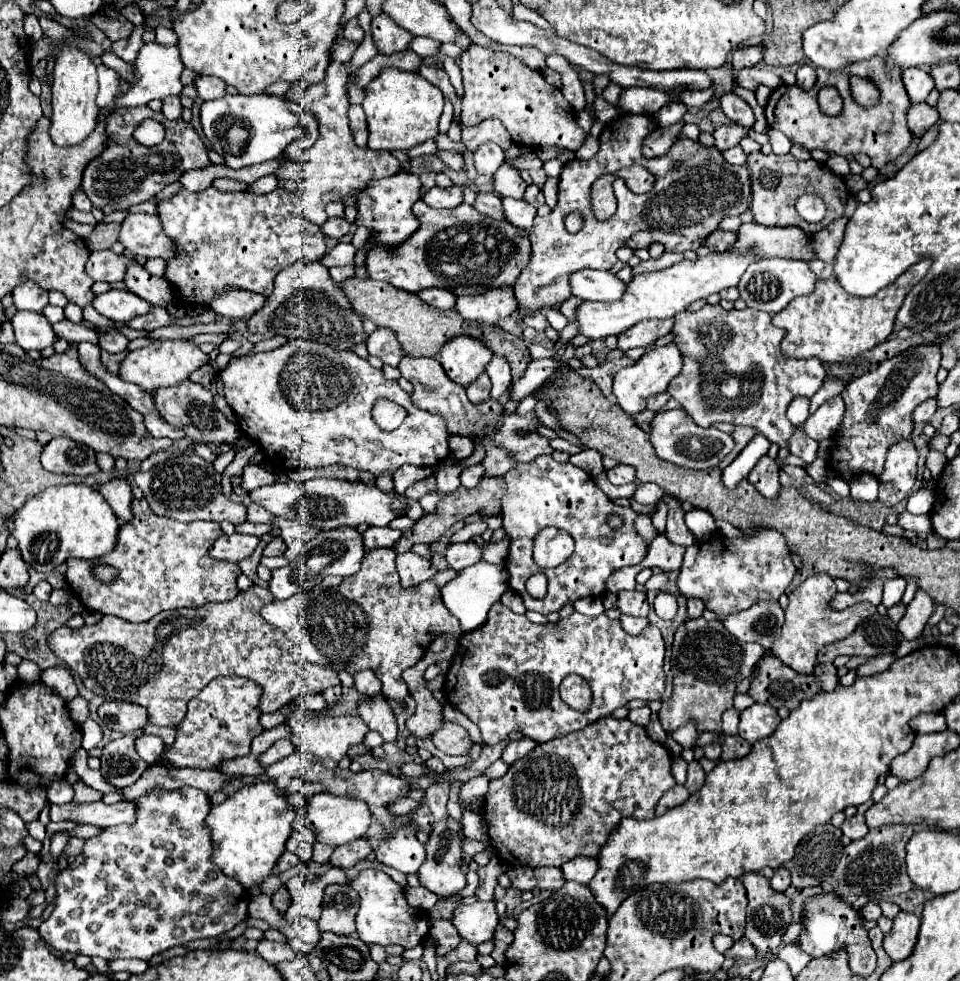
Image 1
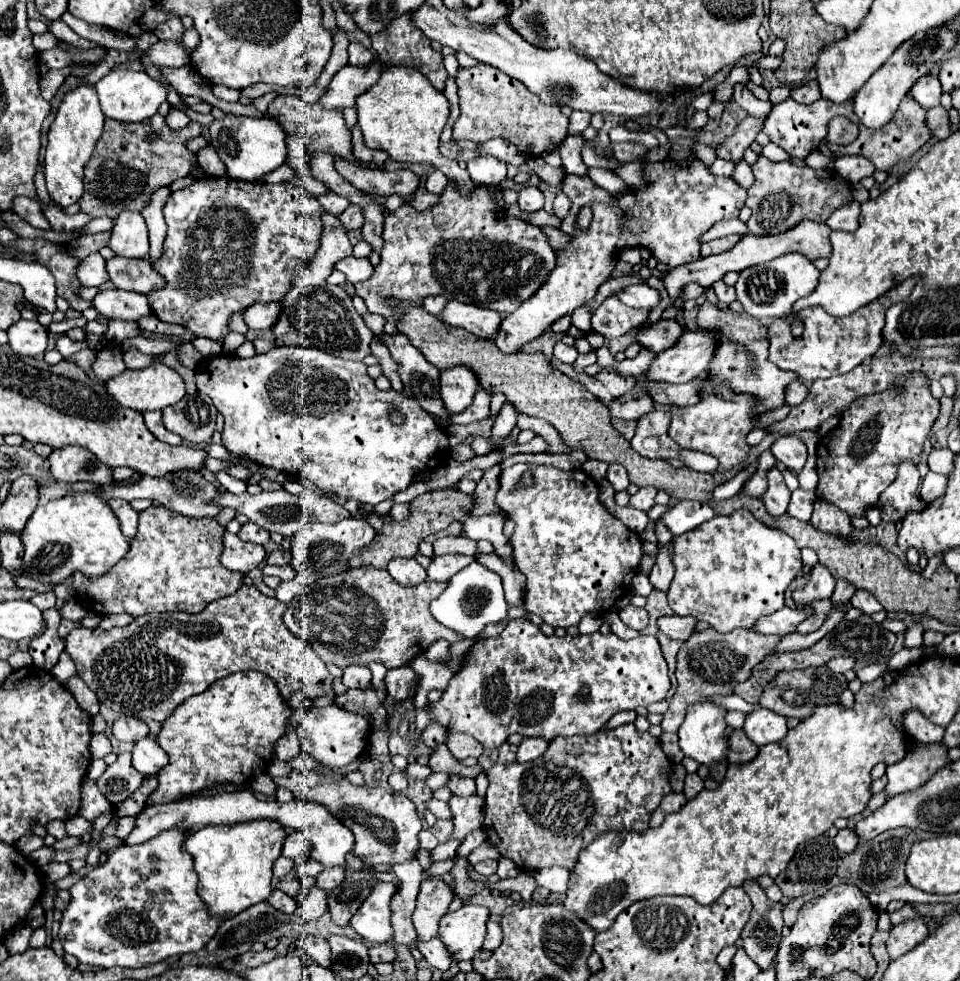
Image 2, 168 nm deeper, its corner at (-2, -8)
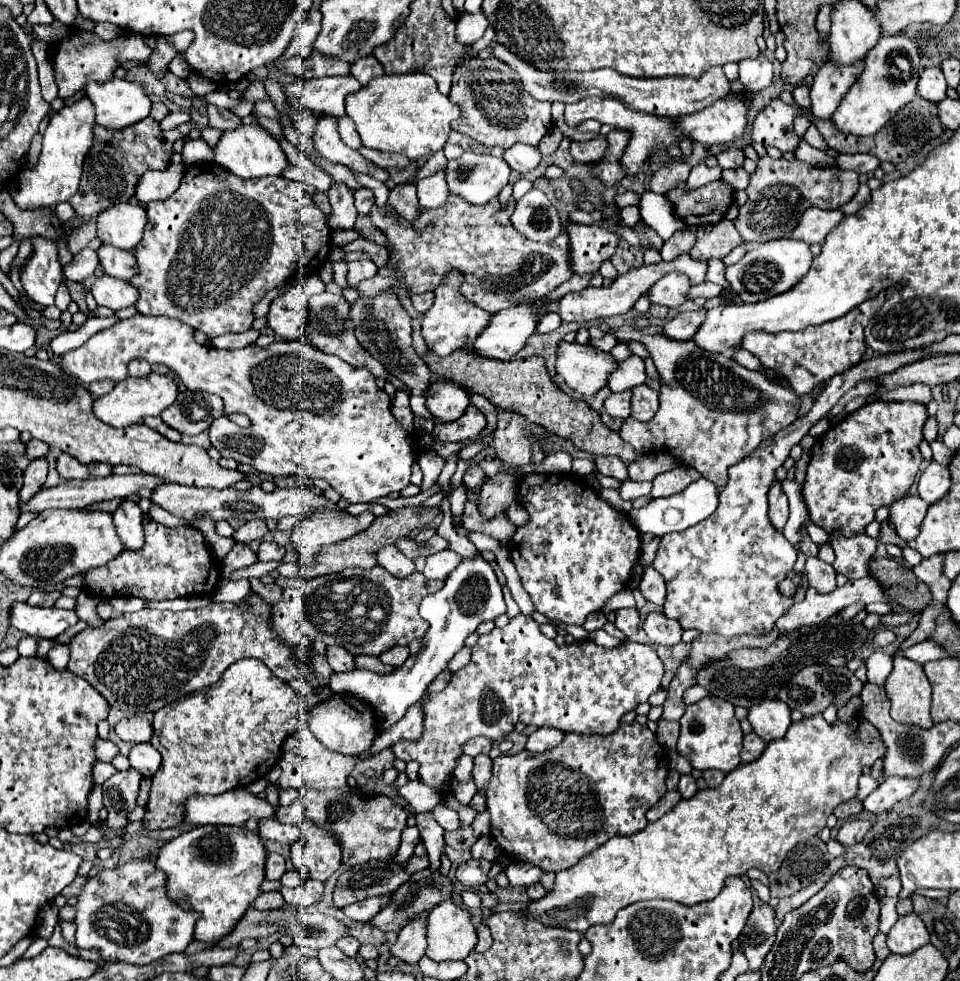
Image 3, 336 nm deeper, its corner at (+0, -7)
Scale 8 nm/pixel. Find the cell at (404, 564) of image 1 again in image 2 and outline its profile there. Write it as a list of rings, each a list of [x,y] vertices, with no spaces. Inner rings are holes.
[[[392,558],[388,572],[402,586],[418,586],[428,578],[426,570],[414,558]]]

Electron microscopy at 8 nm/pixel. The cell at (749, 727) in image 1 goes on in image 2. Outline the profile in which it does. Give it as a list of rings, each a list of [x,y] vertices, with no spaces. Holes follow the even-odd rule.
[[[758,708],[746,716],[744,732],[756,744],[764,746],[770,742],[780,742],[786,736],[786,718],[774,714],[766,708]]]

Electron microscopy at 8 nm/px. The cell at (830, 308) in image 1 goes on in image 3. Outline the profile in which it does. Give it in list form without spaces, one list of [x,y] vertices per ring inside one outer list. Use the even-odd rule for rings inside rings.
[[[866,301],[858,307],[854,307],[850,313],[846,313],[840,319],[812,325],[804,331],[796,333],[748,333],[742,339],[742,347],[748,349],[752,355],[756,355],[762,363],[762,367],[772,367],[778,375],[790,381],[790,385],[796,389],[796,393],[806,395],[810,393],[818,383],[830,381],[836,373],[842,373],[850,369],[852,365],[860,363],[866,345],[864,345],[864,325],[868,325],[870,317],[874,315],[874,301]]]

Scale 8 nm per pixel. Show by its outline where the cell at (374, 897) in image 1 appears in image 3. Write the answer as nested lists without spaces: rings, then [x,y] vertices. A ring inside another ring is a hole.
[[[370,897],[370,899],[364,899],[364,901],[358,901],[358,903],[352,903],[348,907],[344,907],[344,915],[358,921],[358,923],[366,923],[370,921],[378,911],[382,909],[382,901],[380,897]]]

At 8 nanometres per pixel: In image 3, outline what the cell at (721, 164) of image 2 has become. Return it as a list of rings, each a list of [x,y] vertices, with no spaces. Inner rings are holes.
[[[696,165],[696,167],[690,171],[690,177],[688,177],[688,181],[686,181],[686,187],[688,187],[688,191],[694,191],[694,189],[706,185],[706,183],[712,183],[712,181],[720,179],[720,173],[722,173],[720,167],[712,167],[712,169],[710,169],[710,167],[706,167],[706,165]]]

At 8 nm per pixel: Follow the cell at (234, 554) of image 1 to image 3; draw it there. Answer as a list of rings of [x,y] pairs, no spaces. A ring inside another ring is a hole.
[[[236,543],[236,545],[230,549],[230,553],[222,559],[222,563],[224,563],[222,575],[230,575],[232,571],[242,569],[242,567],[248,567],[248,565],[252,565],[252,563],[256,563],[256,561],[258,561],[258,557],[256,557],[256,553],[254,553],[248,545]]]

